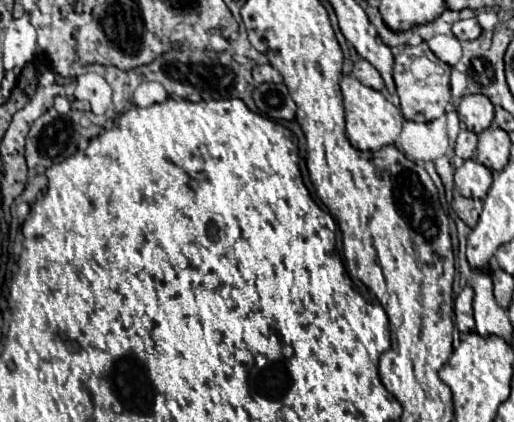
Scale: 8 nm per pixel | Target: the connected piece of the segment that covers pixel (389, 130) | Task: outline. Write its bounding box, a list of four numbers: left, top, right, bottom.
[340,76,402,150]

